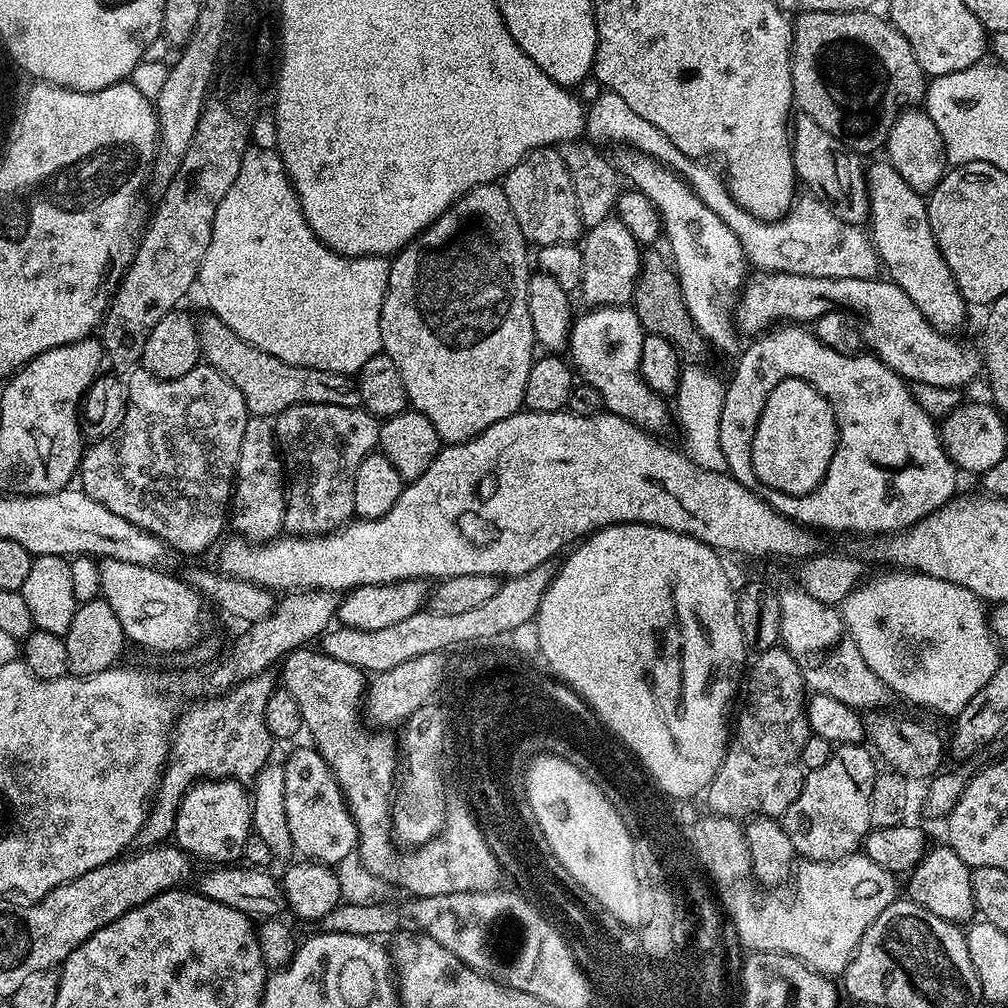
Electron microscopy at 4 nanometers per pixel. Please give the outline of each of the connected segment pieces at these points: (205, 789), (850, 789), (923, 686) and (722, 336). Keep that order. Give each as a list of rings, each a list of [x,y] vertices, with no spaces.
[[[201,780],[189,788],[182,798],[180,809],[176,811],[176,831],[174,844],[188,856],[197,860],[209,860],[212,866],[228,866],[241,859],[244,851],[244,843],[248,836],[253,835],[252,830],[252,806],[249,793],[244,793],[245,785],[239,780]]]
[[[842,744],[831,749],[831,756],[824,766],[809,771],[804,785],[790,807],[784,809],[782,823],[797,857],[810,860],[840,860],[853,855],[863,845],[872,828],[870,794],[878,775],[878,760],[864,744]]]
[[[912,570],[893,573],[893,576],[880,576],[877,580],[869,579],[849,593],[842,605],[844,624],[858,650],[862,650],[866,666],[870,666],[870,670],[874,670],[874,674],[878,674],[895,695],[897,692],[902,699],[920,708],[933,708],[944,716],[955,718],[970,698],[990,681],[1002,661],[998,641],[992,635],[985,601],[942,578]]]
[[[637,151],[635,155],[631,183],[646,194],[660,212],[662,236],[672,247],[670,260],[680,278],[686,306],[709,345],[715,351],[717,348],[720,352],[732,352],[738,337],[734,323],[734,297],[743,289],[750,272],[744,248],[734,230],[730,230],[714,210],[707,208],[688,180],[645,152]]]

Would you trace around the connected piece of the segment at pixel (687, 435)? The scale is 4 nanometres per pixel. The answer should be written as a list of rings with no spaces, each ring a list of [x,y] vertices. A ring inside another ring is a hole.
[[[685,363],[681,367],[674,397],[674,403],[676,403],[674,420],[680,423],[680,428],[684,431],[683,451],[695,462],[697,468],[727,472],[726,457],[722,454],[722,445],[718,439],[718,425],[722,419],[722,402],[726,384],[710,369],[711,367],[702,364],[690,363]]]

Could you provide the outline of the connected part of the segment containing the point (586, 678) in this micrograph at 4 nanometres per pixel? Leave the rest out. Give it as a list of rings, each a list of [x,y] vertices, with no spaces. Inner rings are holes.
[[[625,523],[609,524],[607,528],[591,533],[569,552],[572,553],[568,557],[567,555],[563,557],[564,565],[555,569],[552,584],[542,598],[540,613],[534,621],[538,630],[542,660],[552,667],[551,675],[557,681],[563,681],[589,705],[608,732],[628,740],[629,746],[636,748],[639,756],[644,756],[646,770],[650,770],[654,779],[660,780],[664,794],[673,798],[691,798],[690,796],[695,792],[703,793],[722,763],[724,751],[728,749],[730,739],[728,707],[731,706],[735,696],[737,699],[738,689],[742,684],[742,669],[745,667],[744,654],[746,654],[742,626],[739,624],[739,612],[736,609],[737,593],[734,588],[732,590],[732,584],[728,581],[728,572],[720,561],[721,553],[698,538],[687,536],[684,532],[660,528],[657,524]]]

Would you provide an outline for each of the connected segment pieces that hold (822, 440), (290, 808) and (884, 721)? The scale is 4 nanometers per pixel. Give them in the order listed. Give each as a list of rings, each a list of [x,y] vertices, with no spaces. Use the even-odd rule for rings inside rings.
[[[792,377],[783,379],[767,396],[766,405],[755,428],[751,446],[753,477],[763,487],[772,488],[776,492],[786,493],[788,496],[804,496],[815,491],[817,485],[824,480],[838,440],[837,418],[823,391],[808,380]]]
[[[306,744],[294,749],[283,761],[283,797],[286,801],[286,820],[289,823],[293,849],[305,859],[316,860],[320,864],[338,866],[359,845],[359,832],[349,813],[344,793],[337,784],[332,771],[328,769],[319,751]]]
[[[872,710],[864,716],[864,731],[866,740],[874,749],[875,755],[884,760],[891,771],[904,777],[905,781],[924,780],[935,777],[941,771],[946,744],[940,741],[940,736],[932,728],[911,720],[908,716],[895,716],[889,710]],[[876,747],[876,748],[875,748]],[[884,759],[884,760],[883,760]],[[928,776],[928,777],[927,777]]]

